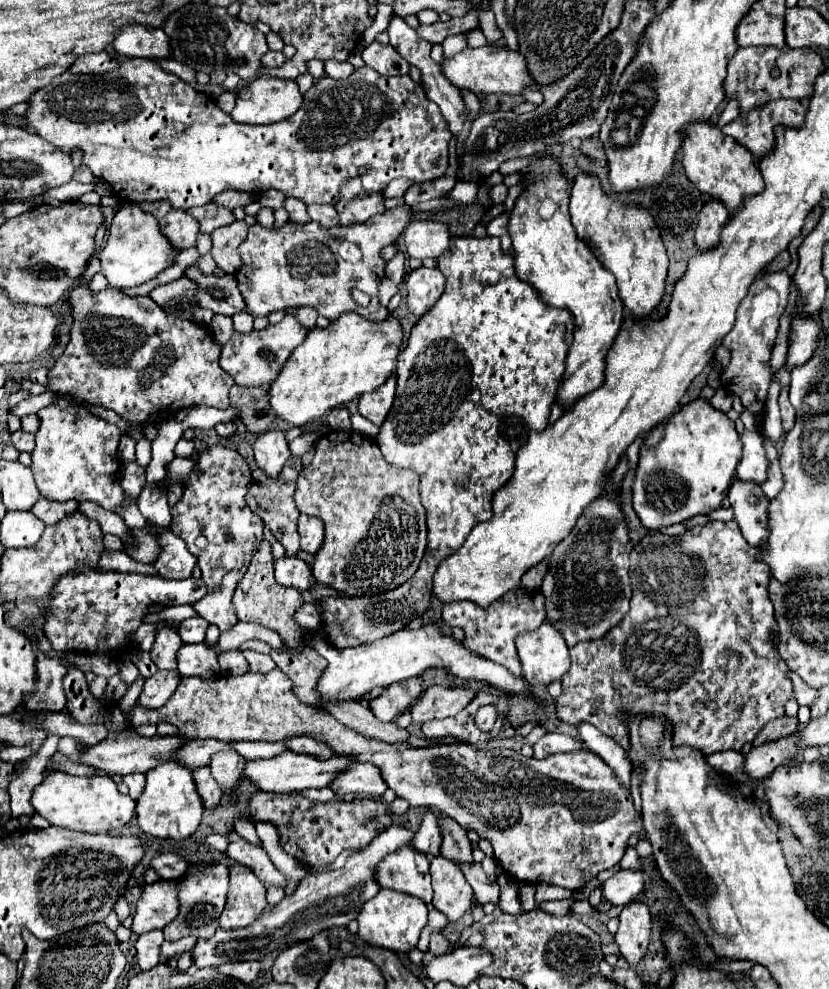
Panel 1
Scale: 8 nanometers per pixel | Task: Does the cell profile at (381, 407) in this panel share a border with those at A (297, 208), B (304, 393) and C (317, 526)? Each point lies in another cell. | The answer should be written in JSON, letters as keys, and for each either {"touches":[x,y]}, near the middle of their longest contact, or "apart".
{"A":"apart","B":{"touches":[377,387]},"C":"apart"}

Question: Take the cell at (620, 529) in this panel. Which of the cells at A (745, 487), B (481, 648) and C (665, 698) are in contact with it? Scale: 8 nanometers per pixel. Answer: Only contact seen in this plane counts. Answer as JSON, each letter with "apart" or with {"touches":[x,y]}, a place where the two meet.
{"A":"apart","B":{"touches":[544,603]},"C":{"touches":[628,603]}}

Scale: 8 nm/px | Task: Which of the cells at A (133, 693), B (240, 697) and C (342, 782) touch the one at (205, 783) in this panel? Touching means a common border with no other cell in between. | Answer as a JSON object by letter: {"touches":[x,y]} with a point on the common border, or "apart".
{"A":"apart","B":"apart","C":"apart"}

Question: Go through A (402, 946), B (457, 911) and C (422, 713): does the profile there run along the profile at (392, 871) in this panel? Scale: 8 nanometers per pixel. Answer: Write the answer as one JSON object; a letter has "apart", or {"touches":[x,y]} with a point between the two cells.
{"A":{"touches":[405,892]},"B":{"touches":[430,881]},"C":"apart"}

